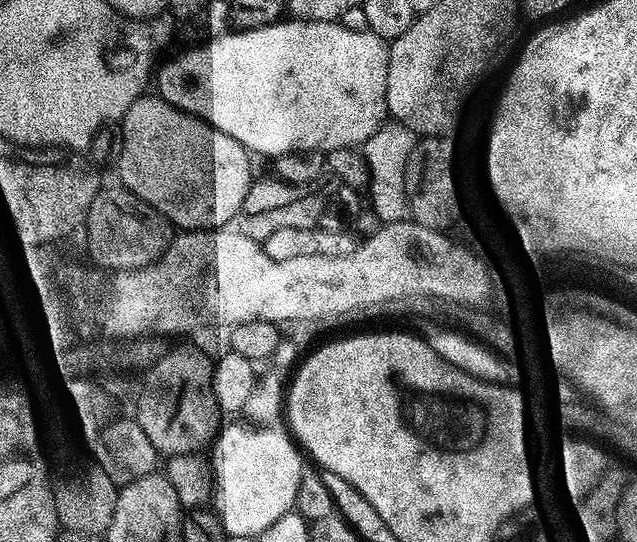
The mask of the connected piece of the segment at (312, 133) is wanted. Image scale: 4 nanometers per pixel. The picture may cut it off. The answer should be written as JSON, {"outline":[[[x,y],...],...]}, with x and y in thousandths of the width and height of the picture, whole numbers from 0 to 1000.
{"outline":[[[441,33],[433,44],[407,48],[400,55],[358,55],[345,66],[323,72],[317,89],[303,89],[298,96],[284,96],[272,103],[259,120],[254,116],[243,133],[243,155],[246,148],[245,175],[254,177],[264,192],[284,199],[300,214],[314,214],[327,225],[333,236],[350,240],[363,255],[369,255],[392,282],[433,292],[447,288],[452,280],[501,280],[513,284],[520,277],[534,273],[560,273],[571,268],[589,240],[608,221],[608,114],[611,113],[611,81],[601,70],[595,70],[587,59],[565,59],[564,55],[545,55],[545,48],[535,42],[488,41],[487,37],[462,37]]]}

